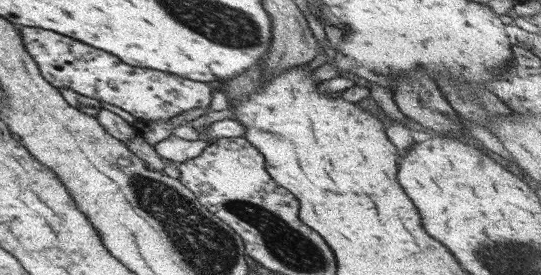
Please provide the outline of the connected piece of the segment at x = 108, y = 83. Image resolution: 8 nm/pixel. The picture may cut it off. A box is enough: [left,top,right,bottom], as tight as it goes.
[19,27,216,122]

